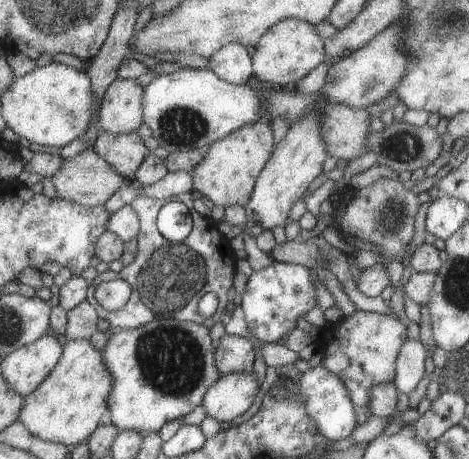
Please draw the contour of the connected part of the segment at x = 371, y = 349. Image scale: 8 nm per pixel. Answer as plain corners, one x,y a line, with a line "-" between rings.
352,310
347,311
338,321
325,322
318,328
318,338
313,343
320,348
319,352
322,354
320,364
329,369
329,372
335,373
349,388
350,400
354,411
357,412
357,425
371,416
367,403
368,392
372,386
394,382
396,356
404,340
405,326
395,318
395,315
390,314

